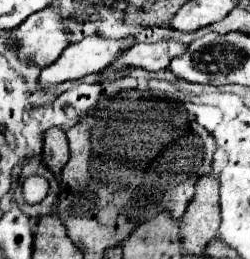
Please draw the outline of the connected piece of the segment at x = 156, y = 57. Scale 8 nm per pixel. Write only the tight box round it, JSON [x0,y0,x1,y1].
[111,42,187,72]

